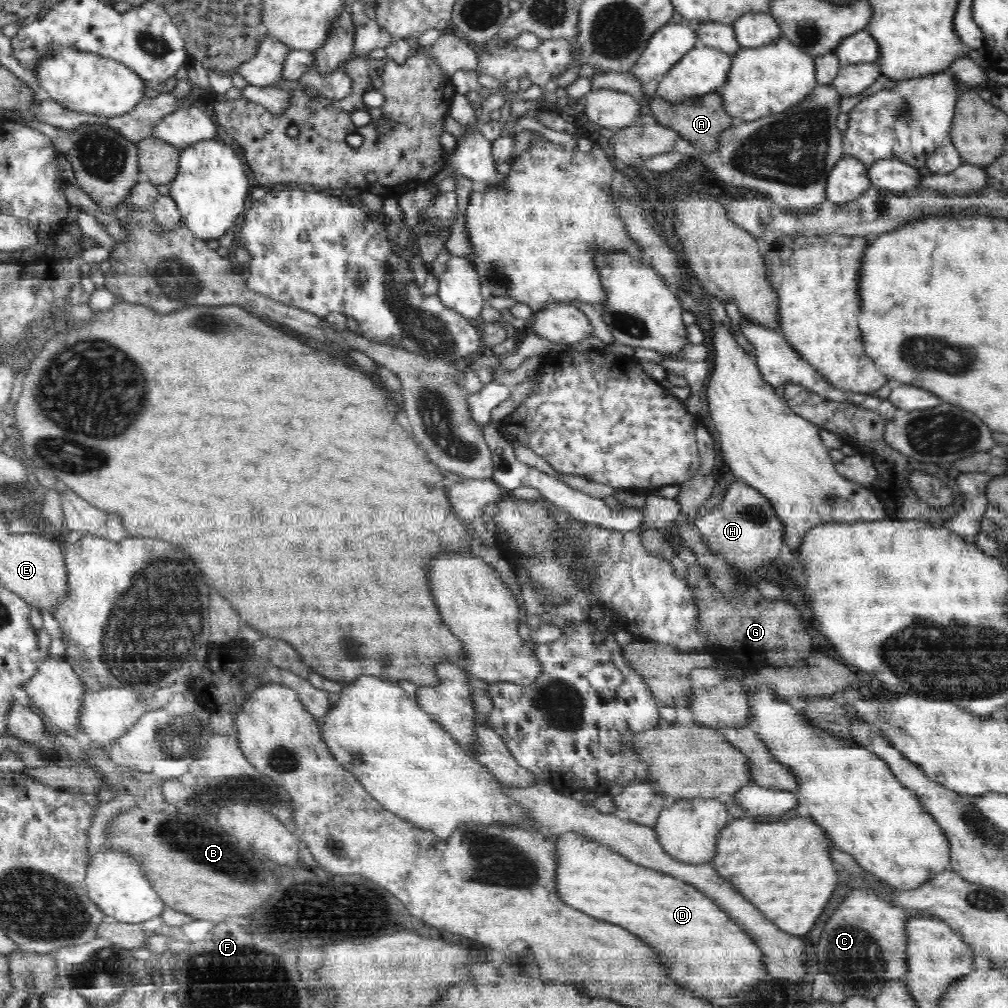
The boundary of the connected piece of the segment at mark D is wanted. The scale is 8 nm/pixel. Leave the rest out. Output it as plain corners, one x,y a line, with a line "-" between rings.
577,833
556,837
557,862
562,864
556,876
561,901
598,920
618,922
618,926
642,934
650,946
662,950
662,958
672,958
670,974
698,998
734,996
768,978
760,950
750,934
744,934
697,887
671,874
634,864
610,847
580,839

